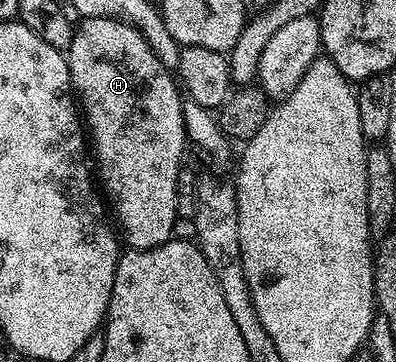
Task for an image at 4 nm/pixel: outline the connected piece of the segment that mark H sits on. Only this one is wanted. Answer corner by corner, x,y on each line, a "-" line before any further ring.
105,17
84,18
80,23
83,24
75,27
75,36
71,38
71,45
65,52
67,68
71,71
71,86
85,112
85,127
93,148
93,163
97,168
98,178
99,175
103,178
102,190
105,195
107,190
106,198
109,200
114,222
125,243
127,238
128,248
144,251
172,238
176,218
177,177
180,167
185,163
183,147
188,146
183,120
185,99
177,86
176,76
163,67
161,61
157,61
153,49
132,23

